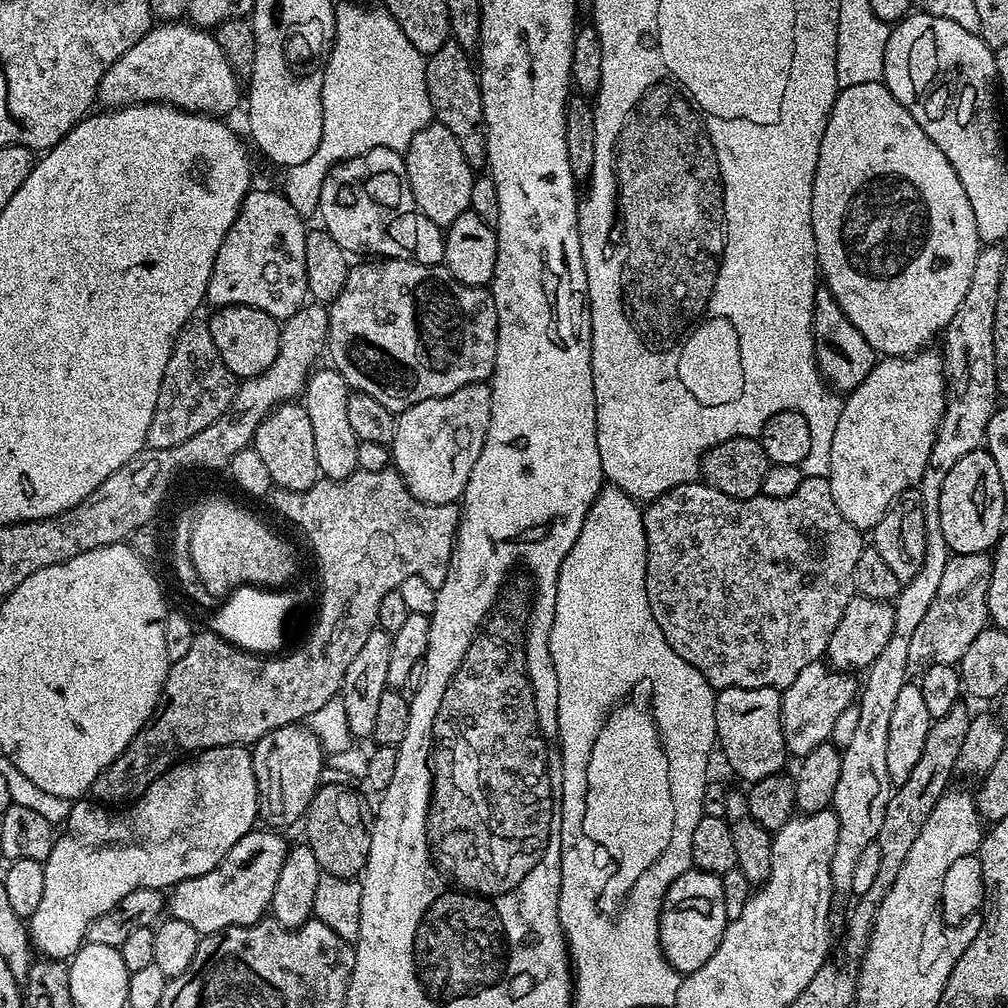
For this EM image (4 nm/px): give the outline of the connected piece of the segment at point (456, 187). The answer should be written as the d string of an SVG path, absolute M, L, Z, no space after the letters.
M433 122L418 130L403 157L417 212L447 230L454 218L469 211L474 170L466 158L462 158L462 146L458 146L458 138L454 138L446 126Z

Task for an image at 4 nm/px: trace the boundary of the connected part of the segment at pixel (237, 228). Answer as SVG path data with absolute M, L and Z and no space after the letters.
M253 187L246 194L242 206L238 210L238 218L234 218L234 226L226 234L222 246L218 246L218 258L214 258L214 270L208 283L207 303L213 309L226 306L250 306L254 310L262 310L274 319L286 321L298 309L305 307L308 296L306 282L306 220L290 206L283 191L271 192L268 188Z

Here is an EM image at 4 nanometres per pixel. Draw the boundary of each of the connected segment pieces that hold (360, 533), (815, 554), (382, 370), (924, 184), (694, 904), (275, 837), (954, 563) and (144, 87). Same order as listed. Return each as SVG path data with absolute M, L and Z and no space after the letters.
M390 466L386 470L374 470L373 472L361 472L357 470L355 474L353 476L349 476L347 480L326 480L321 478L317 480L314 486L310 486L310 490L306 490L305 492L285 492L283 490L280 490L275 493L275 496L277 510L280 511L281 514L284 515L290 523L297 524L297 526L300 527L302 531L304 531L305 538L308 539L310 543L312 543L312 552L314 555L316 555L317 566L320 567L320 588L318 584L319 594L321 592L320 613L318 613L316 616L316 625L313 626L312 633L310 633L309 636L305 638L304 644L298 645L297 648L289 654L289 656L284 656L281 658L281 660L272 660L276 658L269 658L267 655L264 654L249 654L248 652L243 650L243 648L237 648L229 641L226 641L222 637L220 637L218 633L213 632L211 630L205 630L205 632L203 632L203 630L197 631L196 637L194 638L194 642L190 642L190 650L187 652L187 654L183 658L178 658L177 660L171 661L170 667L168 669L168 677L166 678L166 682L164 683L164 689L162 690L162 694L160 695L158 711L155 713L155 715L153 715L152 719L144 725L144 728L142 730L138 730L138 734L136 735L136 737L132 739L132 741L130 742L130 746L126 746L126 750L122 750L122 754L115 760L115 762L113 762L113 764L111 764L110 766L106 766L106 770L102 770L102 774L98 774L98 778L96 779L96 781L92 783L90 789L91 795L95 797L95 799L99 801L101 805L128 806L131 805L133 802L139 800L141 794L143 794L143 792L147 790L150 787L150 785L152 785L152 783L155 782L157 778L159 778L159 776L162 775L167 768L172 767L174 763L173 758L188 758L197 752L204 752L208 748L221 748L222 746L230 746L231 744L251 746L255 744L257 740L260 740L262 737L264 737L264 735L266 735L267 732L269 732L270 730L274 730L275 728L281 728L282 726L286 726L287 724L300 724L301 722L307 721L309 716L314 715L314 713L318 710L322 710L322 706L326 706L326 702L330 702L331 700L337 699L340 687L342 686L342 682L346 678L346 670L350 670L350 662L354 662L355 656L358 655L356 648L352 648L352 640L356 640L356 644L360 644L360 640L365 640L364 636L370 638L371 632L368 630L368 624L370 624L373 627L377 627L377 624L374 621L372 621L372 616L378 618L378 610L376 608L376 604L380 605L380 603L382 602L382 598L386 598L386 594L390 594L391 592L397 591L397 589L399 589L400 584L402 582L406 582L406 578L410 578L411 576L417 576L418 578L426 578L426 582L430 582L430 586L437 590L440 587L442 587L446 582L446 574L448 573L448 567L450 566L450 562L452 561L452 548L454 547L454 545L456 545L456 531L458 530L458 526L460 525L461 505L459 503L421 504L418 498L414 498L414 494L410 494L410 490L406 486L406 482L403 478L401 478L399 472L396 471L395 467Z
M824 474L805 475L802 486L790 494L790 498L770 498L755 496L749 500L735 500L722 490L714 490L703 482L693 482L674 486L657 500L651 501L643 509L644 533L646 534L646 598L650 602L650 610L654 614L654 622L658 622L658 630L666 638L670 650L678 654L690 666L694 666L711 684L713 689L722 688L778 688L786 689L806 666L817 663L827 653L830 634L834 634L834 626L842 619L842 610L856 595L854 586L854 570L858 567L858 554L866 547L861 529L850 526L842 514L838 514L838 506L834 506L834 494L830 494L830 482Z
M368 258L364 264L353 263L348 269L346 286L342 286L342 294L332 301L328 308L328 343L327 355L332 355L331 367L342 374L349 389L370 394L370 398L378 398L382 406L394 413L405 412L410 406L427 400L437 400L443 396L454 394L454 390L462 390L462 386L470 386L487 381L494 370L496 361L496 331L498 330L498 314L494 306L494 298L487 287L475 288L469 284L458 282L443 266L431 264L415 264L412 260L389 260L387 258Z
M867 82L860 86L841 88L836 93L836 101L832 113L828 115L826 130L822 134L822 146L818 154L818 166L812 183L812 201L810 202L810 218L814 226L814 242L816 243L816 263L823 283L834 294L838 306L842 306L842 314L858 326L858 334L870 342L870 346L881 357L903 356L905 358L929 347L932 339L939 337L947 328L950 318L958 310L966 289L970 286L970 277L974 274L974 262L978 262L978 254L982 241L978 234L978 226L974 222L974 210L970 210L970 198L966 198L966 190L962 190L962 182L958 182L958 174L954 174L954 166L930 142L926 130L914 122L910 110L890 94L883 82Z
M699 870L684 872L672 883L670 890L664 896L664 905L660 907L660 949L663 950L664 957L668 959L670 967L681 974L687 974L706 966L706 962L710 960L714 950L718 950L722 942L722 934L728 921L723 879Z
M253 830L238 838L214 870L198 878L183 880L167 893L166 908L171 919L190 922L190 926L202 934L227 928L250 928L257 924L271 909L274 886L289 847L289 841L276 830Z
M988 552L953 555L948 559L942 582L938 582L938 592L934 594L934 602L930 602L926 618L922 618L918 630L914 630L914 638L910 638L909 669L959 665L970 642L974 642L974 638L978 638L980 631L989 623L988 591L991 573L992 558Z
M160 22L149 28L145 36L138 38L138 42L134 42L134 46L130 46L130 50L126 50L126 54L122 54L110 70L106 70L98 100L108 110L130 108L133 104L171 104L183 112L200 112L204 116L224 118L239 104L241 107L242 80L230 66L226 54L222 54L222 46L218 46L211 31L198 28L191 22Z

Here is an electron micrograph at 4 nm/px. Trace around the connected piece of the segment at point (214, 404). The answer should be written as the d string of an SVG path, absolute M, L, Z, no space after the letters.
M189 322L178 334L174 350L170 350L170 362L166 362L166 374L162 374L162 386L158 390L158 406L154 406L154 418L150 418L147 447L173 448L194 434L202 434L230 406L236 396L237 377L222 362L214 338L210 338L207 323Z

